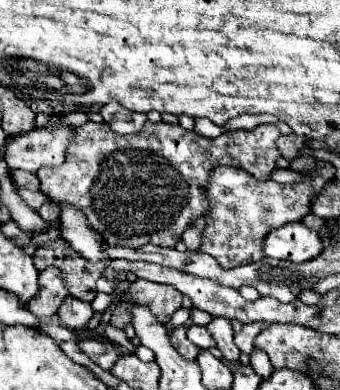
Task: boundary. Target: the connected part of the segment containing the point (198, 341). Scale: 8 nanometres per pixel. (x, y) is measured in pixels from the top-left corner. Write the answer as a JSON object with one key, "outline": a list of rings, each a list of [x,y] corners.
{"outline":[[[190,326],[190,328],[188,328],[188,340],[194,342],[196,346],[200,346],[200,348],[210,348],[210,346],[214,346],[214,338],[212,338],[212,334],[208,332],[206,326]]]}

